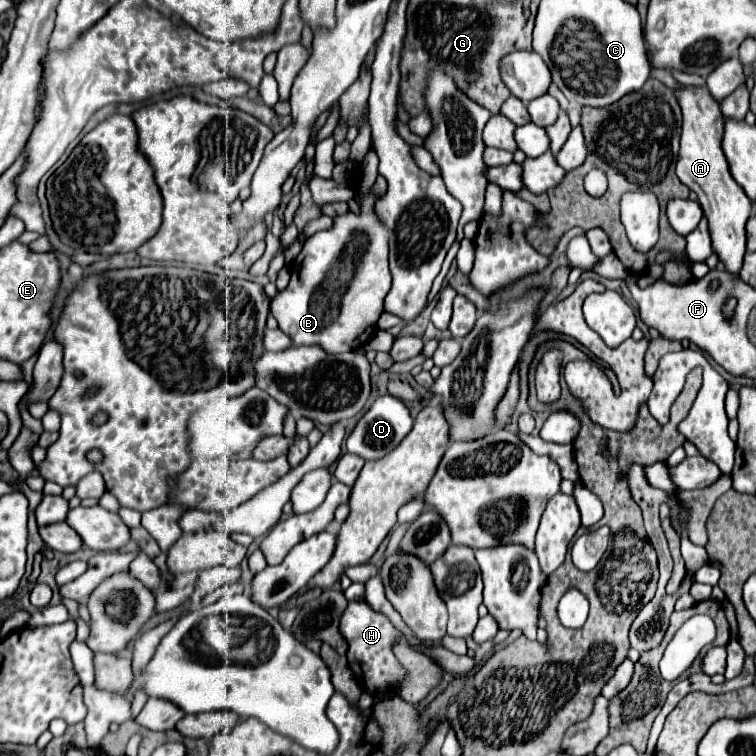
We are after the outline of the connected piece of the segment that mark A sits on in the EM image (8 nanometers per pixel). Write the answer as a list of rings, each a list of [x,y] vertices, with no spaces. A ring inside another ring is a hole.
[[[680,86],[676,90],[678,104],[682,108],[682,138],[676,162],[678,178],[696,192],[704,216],[710,224],[710,234],[714,238],[714,252],[720,262],[724,262],[728,272],[738,276],[742,268],[742,256],[746,252],[746,220],[752,212],[752,202],[742,194],[742,188],[734,182],[728,162],[722,150],[724,138],[724,116],[720,104],[712,98],[706,86]]]

